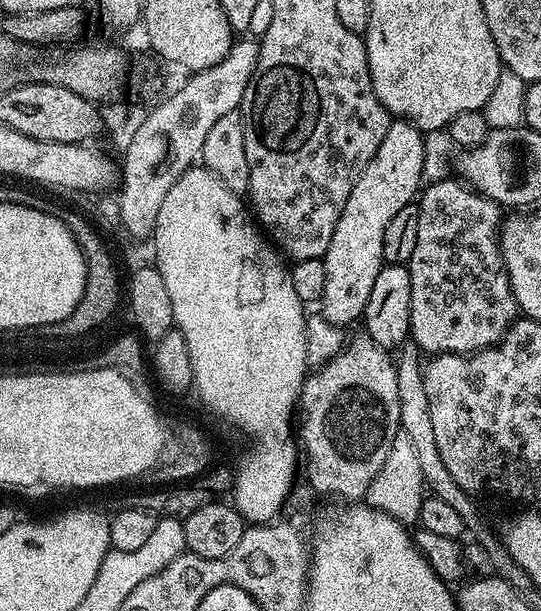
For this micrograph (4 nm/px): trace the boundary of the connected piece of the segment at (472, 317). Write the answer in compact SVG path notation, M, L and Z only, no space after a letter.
M452 176L423 187L418 198L418 241L406 265L410 272L410 338L425 355L486 350L503 340L508 327L516 321L518 307L500 251L500 210L501 203Z

